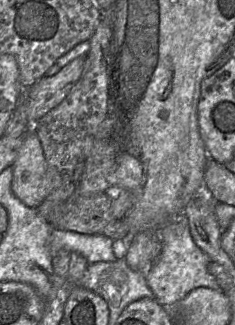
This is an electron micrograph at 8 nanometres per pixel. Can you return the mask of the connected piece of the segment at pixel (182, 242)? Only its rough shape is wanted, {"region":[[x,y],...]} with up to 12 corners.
{"region":[[184,215],[160,226],[162,251],[146,274],[158,303],[198,287],[219,290],[211,259]]}

